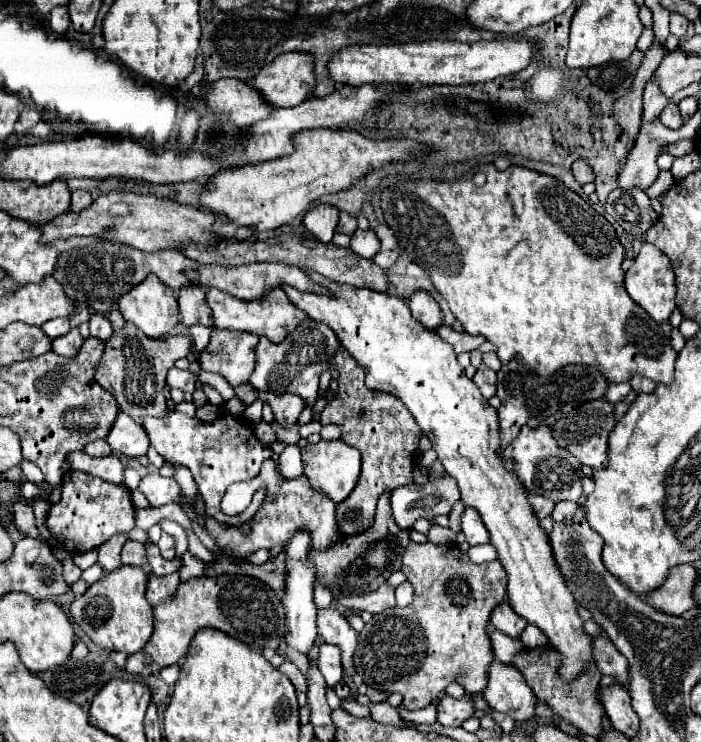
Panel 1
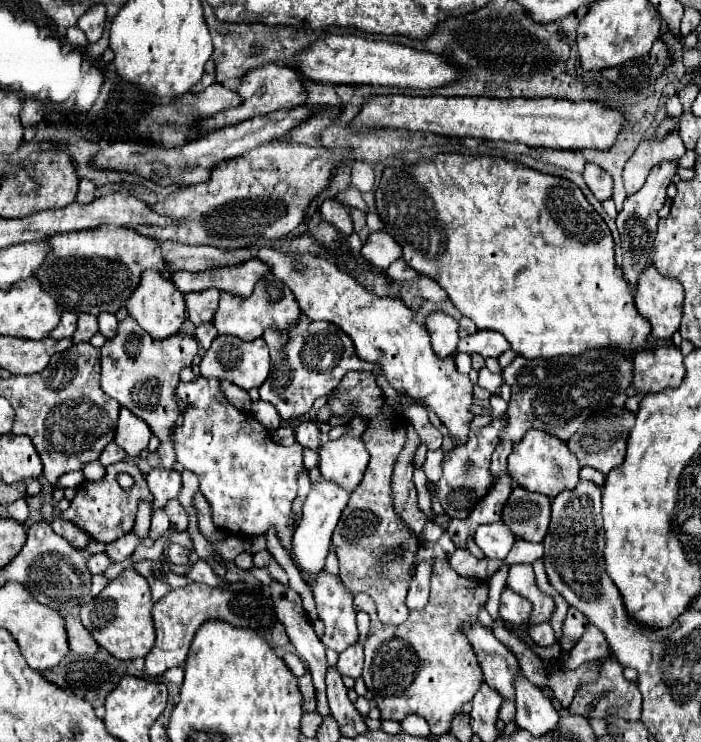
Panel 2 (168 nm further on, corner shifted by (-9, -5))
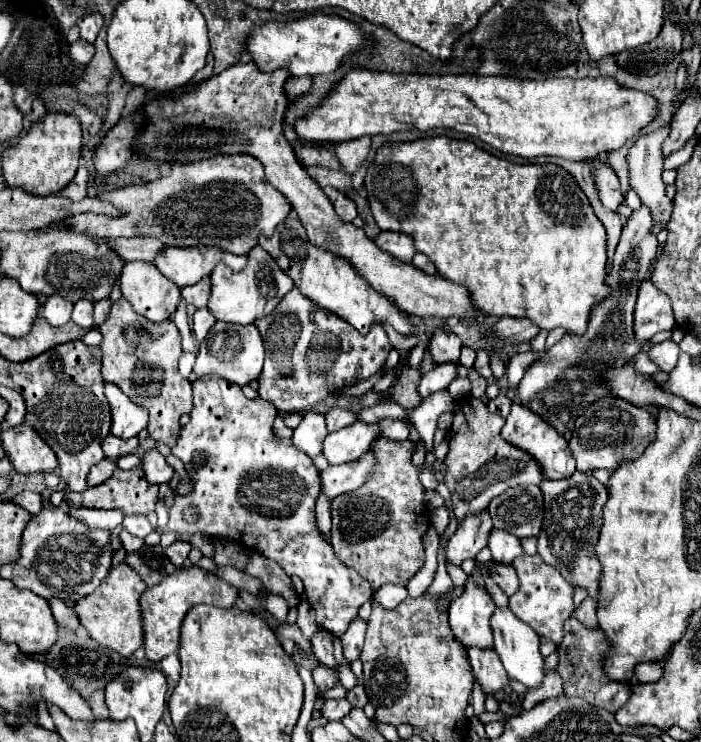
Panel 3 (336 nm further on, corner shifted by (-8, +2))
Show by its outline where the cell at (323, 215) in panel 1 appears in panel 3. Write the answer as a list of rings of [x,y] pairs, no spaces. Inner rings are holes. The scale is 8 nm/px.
[[[331,186],[323,188],[323,192],[325,192],[327,198],[331,200],[331,204],[335,206],[335,212],[339,214],[339,218],[341,218],[343,222],[353,222],[353,218],[357,216],[355,202],[353,202],[349,196],[345,196],[343,192],[339,192],[339,190],[331,188]]]

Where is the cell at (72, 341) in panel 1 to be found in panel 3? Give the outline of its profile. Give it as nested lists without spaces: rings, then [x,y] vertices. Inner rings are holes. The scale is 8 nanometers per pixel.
[[[79,300],[73,310],[73,322],[81,328],[93,328],[93,304],[89,300]]]

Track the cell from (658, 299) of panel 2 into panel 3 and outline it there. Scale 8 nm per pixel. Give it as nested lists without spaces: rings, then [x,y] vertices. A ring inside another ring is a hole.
[[[643,280],[639,286],[639,298],[635,304],[635,336],[637,340],[651,340],[657,332],[673,330],[673,308],[665,292],[657,290],[651,280]]]

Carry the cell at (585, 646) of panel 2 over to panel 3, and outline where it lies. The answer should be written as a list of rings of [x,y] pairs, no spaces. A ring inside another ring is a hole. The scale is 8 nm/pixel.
[[[585,598],[581,602],[581,606],[575,610],[575,618],[589,630],[595,630],[599,628],[599,622],[597,622],[597,604],[593,598]]]

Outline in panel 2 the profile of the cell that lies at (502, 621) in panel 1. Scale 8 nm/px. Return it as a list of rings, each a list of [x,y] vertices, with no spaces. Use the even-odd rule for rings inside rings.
[[[506,587],[502,591],[502,597],[500,597],[500,617],[504,621],[528,627],[530,611],[532,611],[532,603],[526,597],[514,593],[510,587]]]

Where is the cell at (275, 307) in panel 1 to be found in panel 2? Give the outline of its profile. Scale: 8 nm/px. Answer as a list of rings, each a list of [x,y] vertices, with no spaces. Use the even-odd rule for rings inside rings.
[[[266,275],[262,277],[256,285],[250,297],[236,297],[230,293],[220,293],[220,305],[216,309],[214,315],[214,327],[218,329],[220,335],[234,335],[240,337],[244,341],[254,341],[258,337],[262,337],[262,331],[272,327],[272,329],[286,329],[290,325],[294,325],[300,317],[300,307],[294,299],[294,293],[290,291],[290,287],[286,287],[286,283],[282,283],[280,279],[276,279],[274,275]]]

